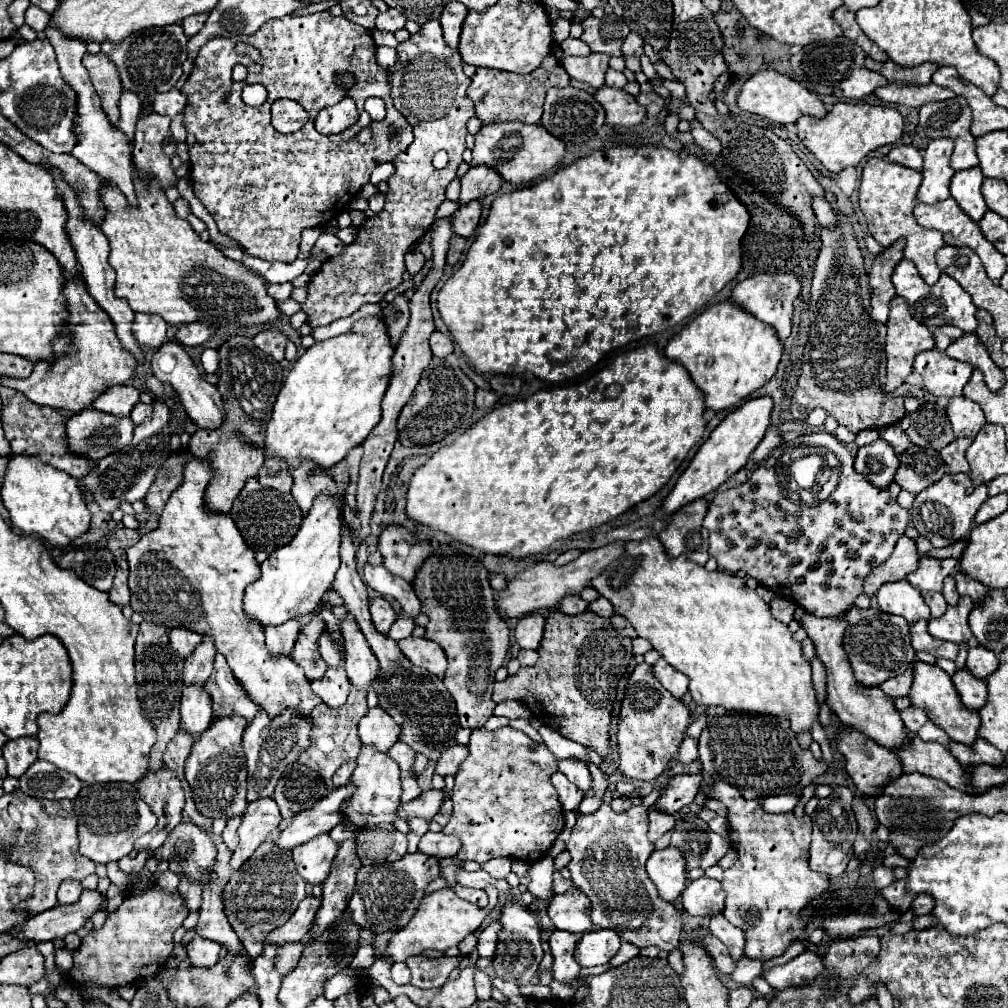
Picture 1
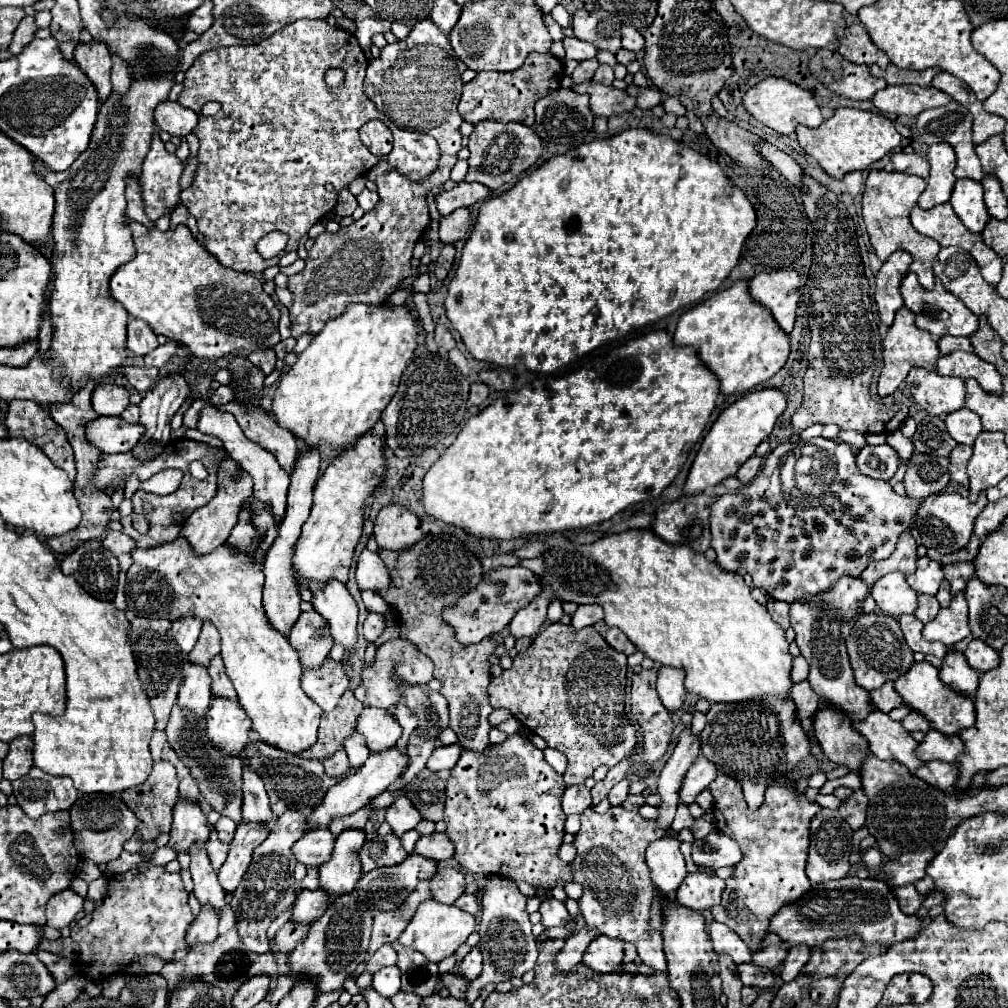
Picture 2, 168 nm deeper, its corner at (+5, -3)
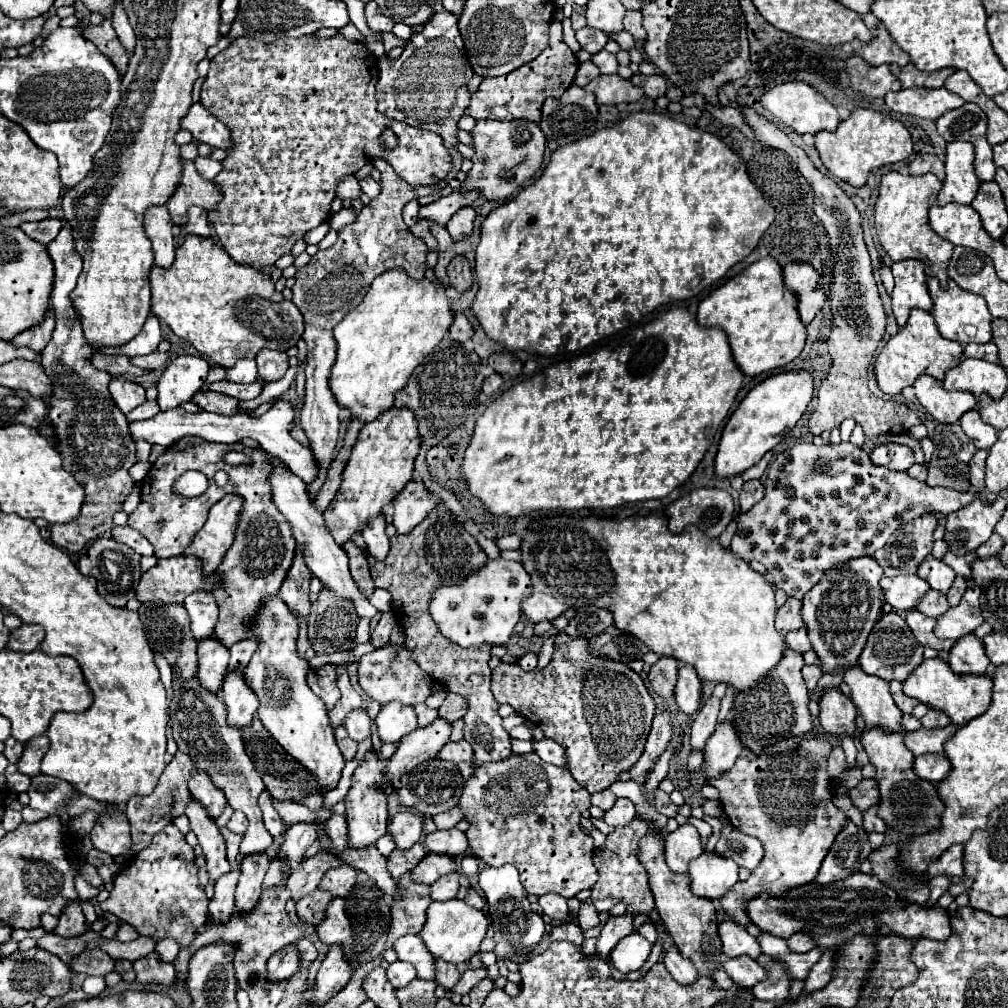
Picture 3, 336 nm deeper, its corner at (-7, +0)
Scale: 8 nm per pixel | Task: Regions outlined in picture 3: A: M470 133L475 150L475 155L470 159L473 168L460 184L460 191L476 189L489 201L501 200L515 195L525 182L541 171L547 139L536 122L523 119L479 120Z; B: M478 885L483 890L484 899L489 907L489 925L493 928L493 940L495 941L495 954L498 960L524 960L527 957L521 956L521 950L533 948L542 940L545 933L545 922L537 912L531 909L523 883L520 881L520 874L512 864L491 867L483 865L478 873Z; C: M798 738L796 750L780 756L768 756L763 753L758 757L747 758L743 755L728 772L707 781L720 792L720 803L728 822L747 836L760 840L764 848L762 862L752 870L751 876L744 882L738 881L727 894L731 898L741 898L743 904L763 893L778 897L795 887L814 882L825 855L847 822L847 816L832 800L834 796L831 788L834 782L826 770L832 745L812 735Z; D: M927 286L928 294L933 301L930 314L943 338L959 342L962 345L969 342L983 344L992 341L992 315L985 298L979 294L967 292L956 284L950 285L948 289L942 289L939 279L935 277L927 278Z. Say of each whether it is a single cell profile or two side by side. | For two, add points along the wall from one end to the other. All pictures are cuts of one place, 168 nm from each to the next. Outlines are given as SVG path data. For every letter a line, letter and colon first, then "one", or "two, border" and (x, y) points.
A: one
B: one
C: one
D: one

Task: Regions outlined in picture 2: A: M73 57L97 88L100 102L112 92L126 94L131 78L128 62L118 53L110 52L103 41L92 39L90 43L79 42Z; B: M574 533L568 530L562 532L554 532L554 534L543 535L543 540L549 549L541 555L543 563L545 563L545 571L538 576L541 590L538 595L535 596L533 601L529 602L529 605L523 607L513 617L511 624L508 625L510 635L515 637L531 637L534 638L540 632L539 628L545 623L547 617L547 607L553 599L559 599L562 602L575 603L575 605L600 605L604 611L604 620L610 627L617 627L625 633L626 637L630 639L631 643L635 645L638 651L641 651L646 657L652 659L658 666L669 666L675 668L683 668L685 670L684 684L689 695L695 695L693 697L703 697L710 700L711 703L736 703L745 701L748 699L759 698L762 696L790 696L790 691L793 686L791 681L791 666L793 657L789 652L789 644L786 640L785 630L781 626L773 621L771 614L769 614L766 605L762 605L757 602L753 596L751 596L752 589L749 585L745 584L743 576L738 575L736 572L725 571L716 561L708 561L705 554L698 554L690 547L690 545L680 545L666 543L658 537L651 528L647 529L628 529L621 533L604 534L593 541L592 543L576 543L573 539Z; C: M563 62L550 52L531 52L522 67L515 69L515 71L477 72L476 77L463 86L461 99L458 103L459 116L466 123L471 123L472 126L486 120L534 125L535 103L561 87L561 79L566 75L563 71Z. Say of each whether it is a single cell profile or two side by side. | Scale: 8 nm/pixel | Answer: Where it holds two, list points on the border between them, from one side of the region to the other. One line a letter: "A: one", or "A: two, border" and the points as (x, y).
A: two, border (111, 52), (109, 56), (111, 59), (110, 82), (112, 91)
B: one
C: one

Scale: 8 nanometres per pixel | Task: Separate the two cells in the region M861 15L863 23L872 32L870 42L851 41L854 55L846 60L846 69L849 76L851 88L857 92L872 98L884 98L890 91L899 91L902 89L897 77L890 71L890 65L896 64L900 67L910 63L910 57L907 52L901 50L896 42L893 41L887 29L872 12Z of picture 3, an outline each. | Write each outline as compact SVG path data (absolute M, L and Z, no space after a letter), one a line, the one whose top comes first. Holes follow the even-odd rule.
M872 12L861 15L863 23L872 32L870 42L860 42L859 40L851 41L854 55L863 58L863 61L871 66L880 64L896 64L900 67L910 63L910 57L907 52L901 50L896 42L893 41L887 29Z
M852 55L846 60L846 69L851 88L868 97L884 98L888 92L899 91L899 89L902 89L898 78L891 73L890 65L888 64L871 66L871 64L863 61L863 58L860 58L860 56Z

